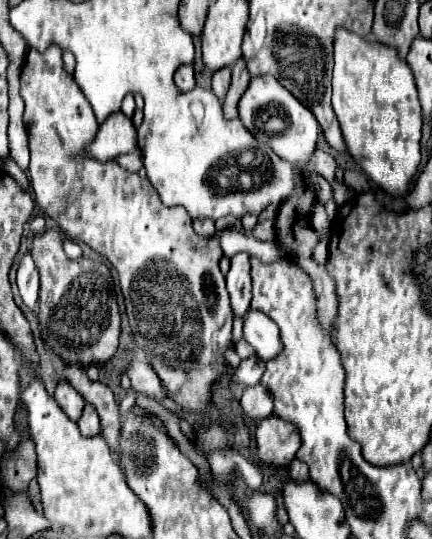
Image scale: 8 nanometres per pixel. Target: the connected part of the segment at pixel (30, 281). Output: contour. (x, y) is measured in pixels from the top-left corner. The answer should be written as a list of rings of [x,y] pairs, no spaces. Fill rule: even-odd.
[[[26,254],[20,260],[16,284],[18,284],[18,292],[20,292],[20,298],[24,300],[24,304],[30,310],[36,310],[36,306],[38,306],[38,292],[40,292],[40,280],[38,280],[38,268],[36,268],[36,264],[34,264],[30,254]]]

